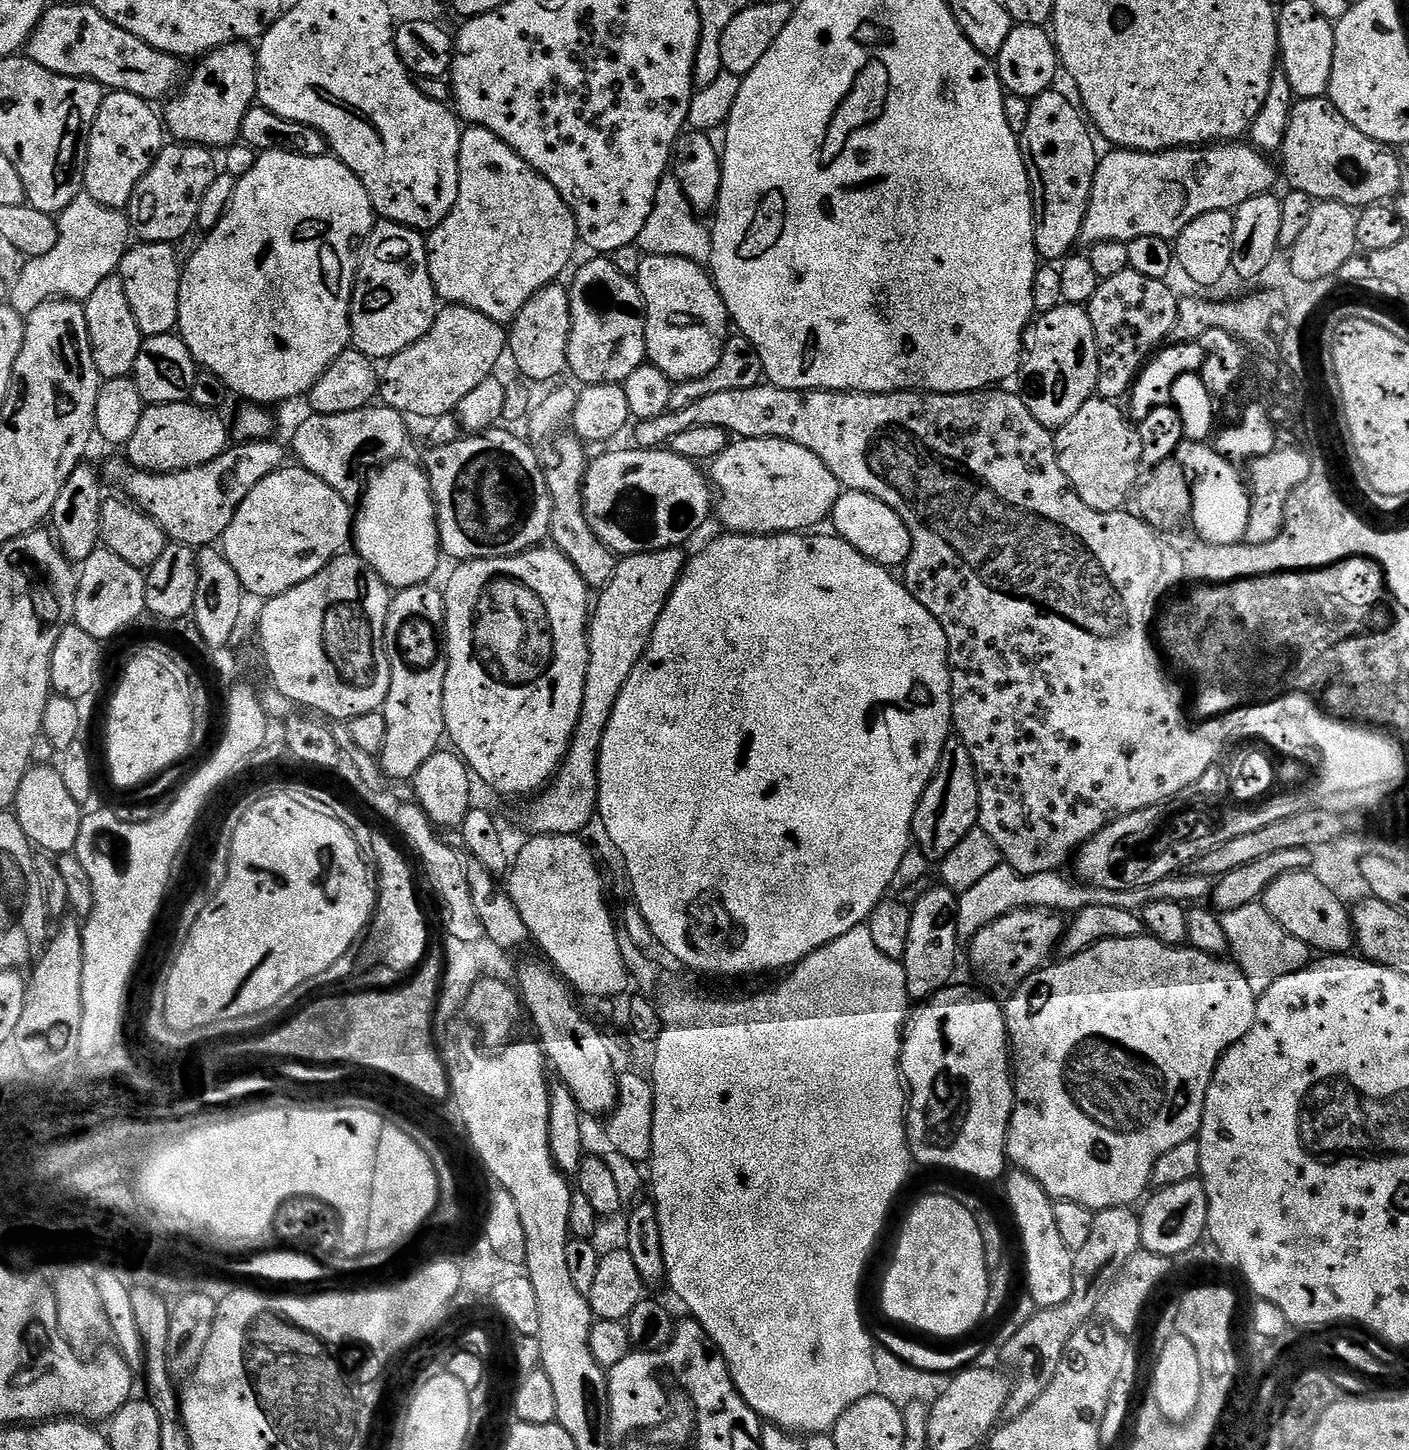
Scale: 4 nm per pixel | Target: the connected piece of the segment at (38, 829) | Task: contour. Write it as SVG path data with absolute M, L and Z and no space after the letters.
M29 767L28 773L22 778L22 786L18 786L18 794L14 805L14 813L21 824L22 830L41 853L68 854L75 849L78 842L78 830L82 819L82 805L70 798L70 790L66 790L66 782L62 782L59 767L36 768Z

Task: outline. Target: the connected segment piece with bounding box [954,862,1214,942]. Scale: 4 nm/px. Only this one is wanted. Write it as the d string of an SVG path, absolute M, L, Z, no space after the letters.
M1001 862L994 870L986 874L975 886L961 893L954 906L954 932L964 942L971 941L978 930L984 929L990 922L996 921L1006 913L1016 912L1018 909L1038 908L1041 910L1070 910L1077 912L1092 905L1115 907L1130 912L1141 911L1146 905L1156 901L1174 901L1188 904L1200 900L1213 891L1213 883L1207 876L1191 874L1177 874L1173 877L1160 879L1148 887L1138 887L1128 891L1112 891L1098 888L1084 882L1070 881L1059 871L1043 872L1028 876L1020 876L1008 864Z

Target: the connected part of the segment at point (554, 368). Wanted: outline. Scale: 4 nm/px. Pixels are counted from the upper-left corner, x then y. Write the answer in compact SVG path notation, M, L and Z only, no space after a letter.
M553 282L538 290L522 306L522 310L511 321L506 344L510 356L520 367L519 375L527 380L557 379L565 375L568 367L568 339L570 338L570 298L563 283Z

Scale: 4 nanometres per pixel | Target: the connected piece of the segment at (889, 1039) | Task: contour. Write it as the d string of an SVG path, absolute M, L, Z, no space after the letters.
M866 926L850 930L850 934L842 934L842 938L834 938L826 946L814 950L802 963L787 973L788 980L781 982L777 988L769 992L756 992L753 996L744 996L741 1000L703 1000L700 996L691 996L688 992L668 992L661 1000L658 1000L660 1023L660 1036L656 1039L652 1056L652 1105L654 1106L654 1126L652 1127L652 1152L650 1165L652 1164L652 1196L657 1214L658 1226L661 1228L661 1246L664 1251L664 1271L666 1283L672 1287L672 1292L689 1308L691 1319L697 1320L704 1327L704 1334L714 1345L717 1352L724 1357L728 1369L732 1375L732 1381L736 1383L736 1389L740 1391L740 1397L754 1409L756 1415L763 1418L769 1425L785 1429L793 1434L815 1434L828 1432L835 1428L838 1418L851 1404L862 1398L873 1395L877 1391L879 1383L878 1370L875 1369L875 1354L877 1349L872 1346L872 1336L864 1325L864 1316L860 1313L860 1283L864 1280L864 1267L884 1232L884 1223L888 1220L888 1211L896 1200L896 1195L904 1188L908 1180L908 1171L914 1168L912 1152L908 1149L908 1126L906 1123L906 1088L900 1075L900 1045L902 1043L902 1029L910 1016L910 1001L906 990L906 974L904 965L899 960L886 958L878 946L874 946L874 940L870 938L870 932Z

